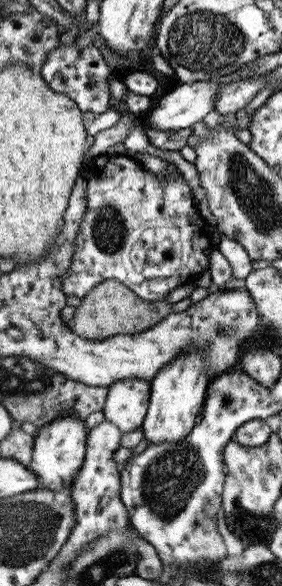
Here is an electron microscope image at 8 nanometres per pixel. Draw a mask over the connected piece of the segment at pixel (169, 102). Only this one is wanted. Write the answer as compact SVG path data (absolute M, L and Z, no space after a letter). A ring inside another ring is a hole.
M220 82L179 83L146 113L145 125L153 130L183 130L203 120L215 109Z

